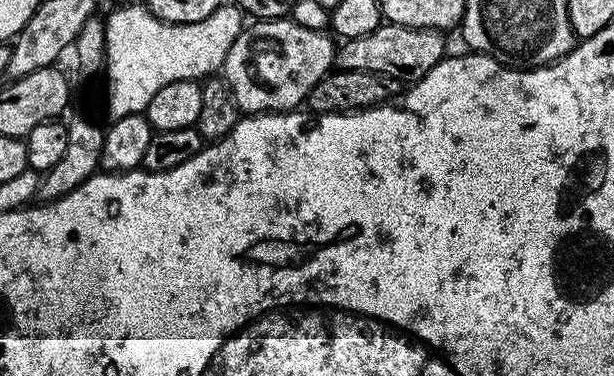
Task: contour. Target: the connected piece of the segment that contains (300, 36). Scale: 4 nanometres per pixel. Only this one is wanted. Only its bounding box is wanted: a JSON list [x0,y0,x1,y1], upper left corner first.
[221,18,336,113]

